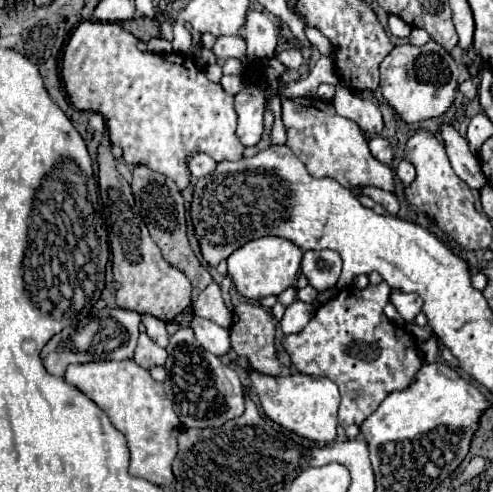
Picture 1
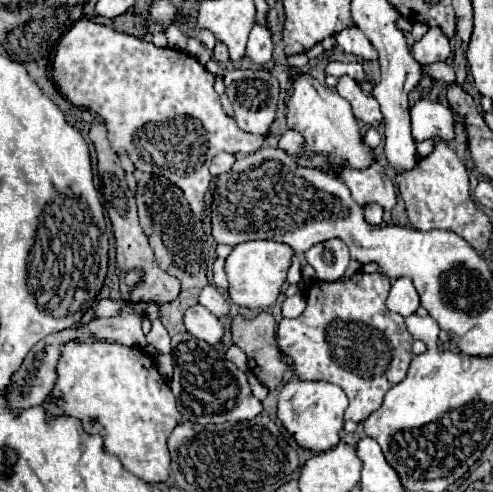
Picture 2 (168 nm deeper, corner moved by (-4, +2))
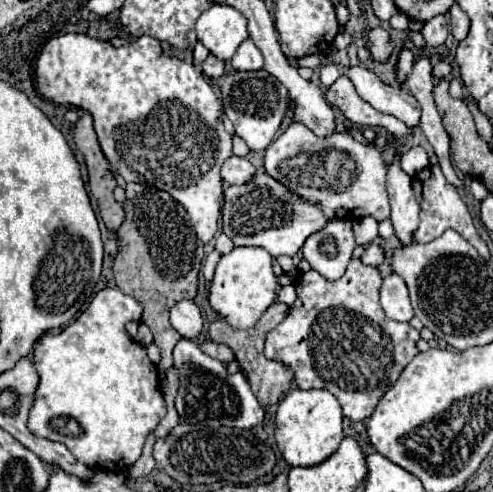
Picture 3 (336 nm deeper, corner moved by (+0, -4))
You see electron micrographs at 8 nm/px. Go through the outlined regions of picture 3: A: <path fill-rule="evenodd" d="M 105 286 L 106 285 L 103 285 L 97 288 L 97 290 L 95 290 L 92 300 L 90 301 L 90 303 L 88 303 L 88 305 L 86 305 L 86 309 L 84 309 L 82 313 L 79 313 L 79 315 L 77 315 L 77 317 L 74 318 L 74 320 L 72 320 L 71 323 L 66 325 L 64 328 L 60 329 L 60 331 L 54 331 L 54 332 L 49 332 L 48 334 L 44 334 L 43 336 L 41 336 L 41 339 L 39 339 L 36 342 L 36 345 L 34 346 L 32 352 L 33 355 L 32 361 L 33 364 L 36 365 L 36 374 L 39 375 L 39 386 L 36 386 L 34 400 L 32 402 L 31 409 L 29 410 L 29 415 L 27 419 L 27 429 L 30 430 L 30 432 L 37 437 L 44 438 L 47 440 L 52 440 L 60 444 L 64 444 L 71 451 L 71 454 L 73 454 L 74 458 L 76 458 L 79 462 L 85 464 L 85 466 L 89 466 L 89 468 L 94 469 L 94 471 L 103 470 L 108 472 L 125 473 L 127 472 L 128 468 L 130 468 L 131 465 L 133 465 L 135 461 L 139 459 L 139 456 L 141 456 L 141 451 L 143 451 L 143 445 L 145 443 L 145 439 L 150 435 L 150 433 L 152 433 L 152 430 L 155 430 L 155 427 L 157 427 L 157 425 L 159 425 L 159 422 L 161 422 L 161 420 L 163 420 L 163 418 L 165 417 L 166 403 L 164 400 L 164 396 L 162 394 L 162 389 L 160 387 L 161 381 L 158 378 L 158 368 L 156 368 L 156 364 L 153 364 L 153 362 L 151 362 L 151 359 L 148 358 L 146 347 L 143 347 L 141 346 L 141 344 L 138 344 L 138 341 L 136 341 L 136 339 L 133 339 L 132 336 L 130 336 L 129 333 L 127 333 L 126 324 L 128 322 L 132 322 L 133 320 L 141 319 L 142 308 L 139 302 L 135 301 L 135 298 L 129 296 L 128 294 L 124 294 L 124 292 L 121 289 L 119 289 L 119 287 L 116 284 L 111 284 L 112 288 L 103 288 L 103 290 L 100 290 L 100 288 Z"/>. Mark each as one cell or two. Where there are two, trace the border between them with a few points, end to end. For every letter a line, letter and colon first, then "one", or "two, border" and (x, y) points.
A: one

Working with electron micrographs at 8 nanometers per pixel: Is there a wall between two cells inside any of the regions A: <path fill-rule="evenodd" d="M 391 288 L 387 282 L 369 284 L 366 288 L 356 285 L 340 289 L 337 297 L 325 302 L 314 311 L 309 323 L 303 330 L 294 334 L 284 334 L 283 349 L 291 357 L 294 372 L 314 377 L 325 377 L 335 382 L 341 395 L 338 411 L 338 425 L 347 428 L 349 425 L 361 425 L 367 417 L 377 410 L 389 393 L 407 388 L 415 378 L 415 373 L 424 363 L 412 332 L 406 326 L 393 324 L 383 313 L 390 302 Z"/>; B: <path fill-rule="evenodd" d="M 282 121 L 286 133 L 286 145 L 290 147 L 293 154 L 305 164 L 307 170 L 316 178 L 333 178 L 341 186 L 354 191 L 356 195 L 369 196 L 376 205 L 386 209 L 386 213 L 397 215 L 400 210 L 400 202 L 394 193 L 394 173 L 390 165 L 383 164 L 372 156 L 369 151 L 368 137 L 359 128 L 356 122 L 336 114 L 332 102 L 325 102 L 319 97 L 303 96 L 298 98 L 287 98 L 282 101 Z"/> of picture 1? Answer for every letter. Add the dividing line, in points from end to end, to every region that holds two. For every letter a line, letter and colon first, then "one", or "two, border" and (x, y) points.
A: one
B: two, border (354, 190), (358, 185), (375, 185), (393, 192)

